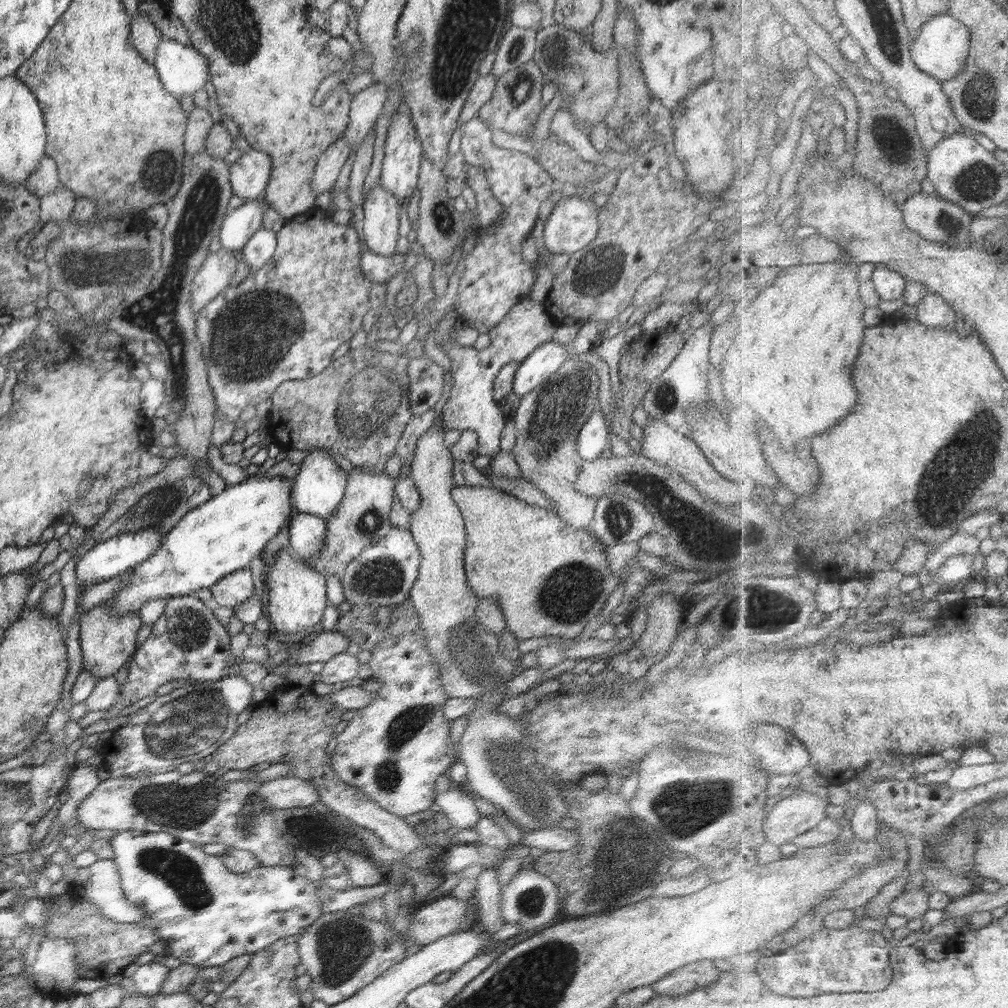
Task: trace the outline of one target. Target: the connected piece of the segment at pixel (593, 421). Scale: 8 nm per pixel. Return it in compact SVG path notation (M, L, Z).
M597 410L582 425L576 439L578 454L584 460L596 460L600 452L611 446L610 434L604 416Z

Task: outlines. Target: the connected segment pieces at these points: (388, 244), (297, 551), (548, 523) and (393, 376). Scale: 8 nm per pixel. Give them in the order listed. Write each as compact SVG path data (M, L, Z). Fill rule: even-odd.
M380 180L366 192L362 204L362 234L372 252L384 257L392 257L398 253L396 242L401 238L398 233L400 206L400 202L386 188L380 186Z
M294 512L288 522L290 552L300 557L312 557L323 546L328 529L327 521L305 512Z
M455 485L452 498L464 517L467 546L463 567L468 586L479 599L496 599L506 621L506 631L516 638L555 636L560 640L576 638L593 616L601 613L604 603L620 578L610 570L606 546L589 530L576 529L553 511L530 506L504 491L482 486Z
M364 345L356 350L349 350L344 356L332 361L320 374L302 380L282 382L271 397L272 410L268 414L267 430L273 440L283 449L311 451L326 447L332 453L342 454L364 472L383 472L384 464L393 456L406 425L414 417L410 411L410 381L407 380L406 372L409 358L400 352L380 352L384 360L374 360L376 354L378 352L373 348Z

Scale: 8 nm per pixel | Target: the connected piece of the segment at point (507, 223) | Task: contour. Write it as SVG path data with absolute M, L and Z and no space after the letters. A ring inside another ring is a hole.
M479 116L461 123L454 130L452 147L463 153L465 162L486 170L490 188L502 206L502 213L493 224L496 230L485 236L478 235L474 248L462 256L464 272L460 274L458 310L455 309L460 321L467 327L479 322L487 330L496 327L531 292L536 280L536 265L525 261L520 253L514 253L511 248L514 244L521 244L530 235L530 230L539 219L540 204L558 184L555 177L546 172L540 163L536 163L533 157L494 145L490 128L486 128L486 122Z

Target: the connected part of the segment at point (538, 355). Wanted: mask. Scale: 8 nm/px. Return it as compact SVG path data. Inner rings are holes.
M548 342L536 348L524 362L519 363L513 380L512 392L521 400L552 376L568 358L567 347Z

